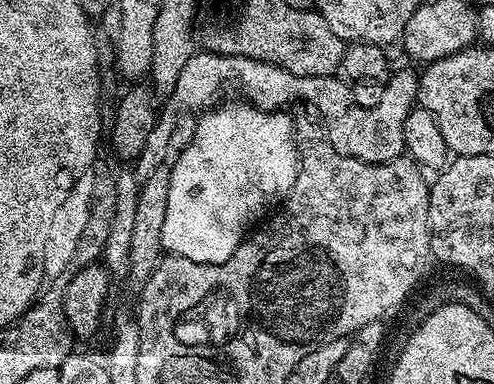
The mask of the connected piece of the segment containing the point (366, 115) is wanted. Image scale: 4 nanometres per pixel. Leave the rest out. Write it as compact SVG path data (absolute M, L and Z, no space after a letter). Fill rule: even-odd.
M211 50L195 51L194 56L188 58L184 70L180 70L180 78L176 78L176 86L165 101L166 109L163 112L161 109L152 126L152 134L148 134L148 142L144 142L144 150L140 150L137 160L133 161L134 177L140 182L146 180L152 170L167 163L171 155L170 143L173 142L174 131L178 128L177 112L197 113L199 110L215 107L220 100L218 91L221 88L242 92L241 99L245 103L253 104L255 108L263 108L266 112L285 109L285 104L290 104L293 100L307 100L326 115L326 137L330 139L335 150L365 164L387 164L403 155L406 146L404 118L408 118L408 114L416 106L418 77L419 73L410 68L402 68L399 72L397 69L385 85L379 104L365 108L353 100L351 85L337 75L297 76L280 66L252 58L220 56Z

